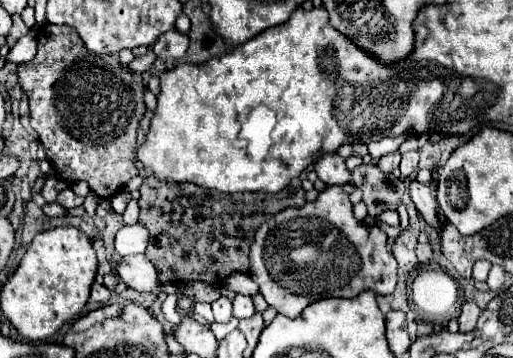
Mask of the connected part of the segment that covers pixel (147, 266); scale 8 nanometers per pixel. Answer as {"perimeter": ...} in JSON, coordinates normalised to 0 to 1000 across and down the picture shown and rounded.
{"perimeter":[[[281,709],[238,726],[226,743],[226,765],[246,799],[269,816],[316,816],[316,788],[308,788],[304,749]]]}

